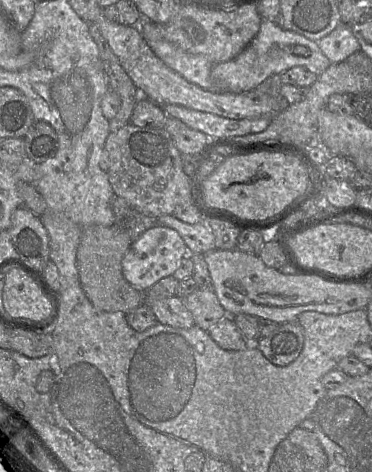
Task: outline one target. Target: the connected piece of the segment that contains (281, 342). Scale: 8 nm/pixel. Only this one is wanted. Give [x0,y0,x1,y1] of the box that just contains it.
[257,323,304,367]

